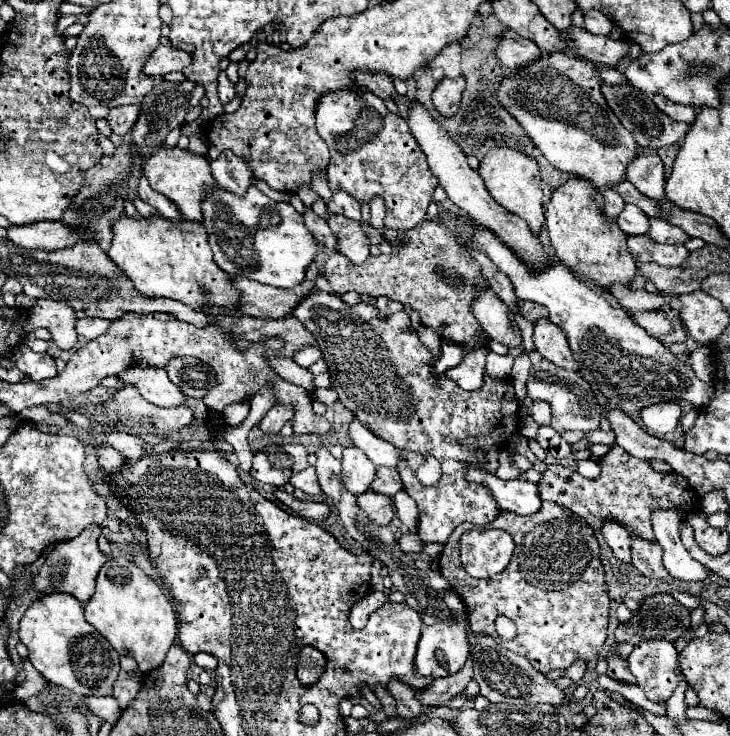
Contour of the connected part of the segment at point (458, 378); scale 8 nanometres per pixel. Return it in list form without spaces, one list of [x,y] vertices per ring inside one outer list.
[[[479,347],[475,351],[467,351],[461,365],[447,371],[447,377],[451,377],[459,387],[467,391],[475,391],[483,385],[483,373],[485,373],[485,357],[489,353],[489,347]]]

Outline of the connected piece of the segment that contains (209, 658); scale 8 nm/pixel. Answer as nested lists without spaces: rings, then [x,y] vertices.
[[[205,652],[195,653],[193,663],[205,671],[214,671],[215,667],[217,667],[216,657]]]

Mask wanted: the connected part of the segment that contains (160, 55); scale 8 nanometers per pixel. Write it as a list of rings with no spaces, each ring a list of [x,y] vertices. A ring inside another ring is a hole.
[[[159,45],[151,59],[147,59],[143,73],[145,75],[167,75],[171,71],[181,71],[183,67],[187,67],[187,63],[191,63],[191,55],[185,51],[179,51],[175,47],[167,47],[167,45]]]

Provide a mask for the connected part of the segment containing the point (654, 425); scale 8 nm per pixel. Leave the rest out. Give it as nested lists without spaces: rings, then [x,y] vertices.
[[[659,403],[641,411],[641,421],[653,435],[667,435],[679,425],[681,405],[677,403]]]

